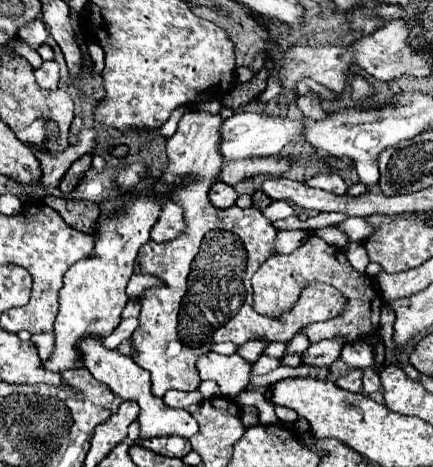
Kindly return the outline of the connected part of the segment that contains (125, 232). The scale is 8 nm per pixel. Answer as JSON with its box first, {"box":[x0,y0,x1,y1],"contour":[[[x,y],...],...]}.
{"box":[41,198,161,372],"contour":[[[151,198],[129,200],[123,214],[117,218],[99,218],[95,234],[93,258],[75,262],[63,278],[63,288],[59,290],[59,314],[55,320],[55,350],[51,358],[41,362],[43,370],[65,372],[81,366],[79,342],[87,336],[105,338],[121,322],[121,312],[127,304],[125,286],[135,270],[135,258],[141,244],[149,242],[151,226],[157,222],[161,208]]]}

